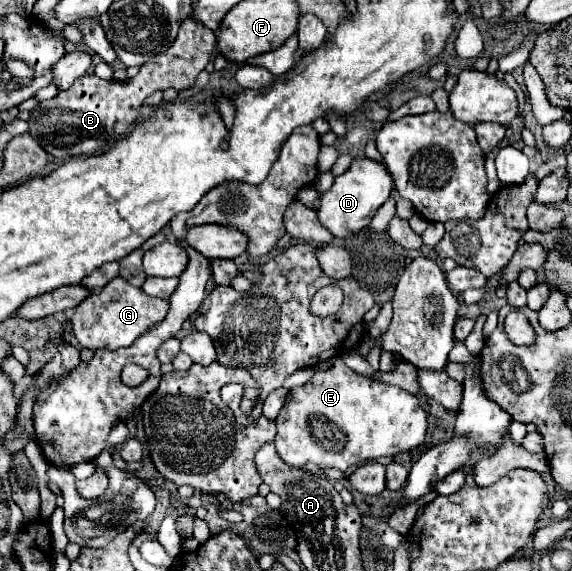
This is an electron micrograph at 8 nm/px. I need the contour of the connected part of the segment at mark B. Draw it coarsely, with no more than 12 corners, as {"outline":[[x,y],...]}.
{"outline":[[185,18],[129,82],[87,72],[31,110],[29,134],[57,160],[127,134],[147,96],[187,90],[215,34]]}

